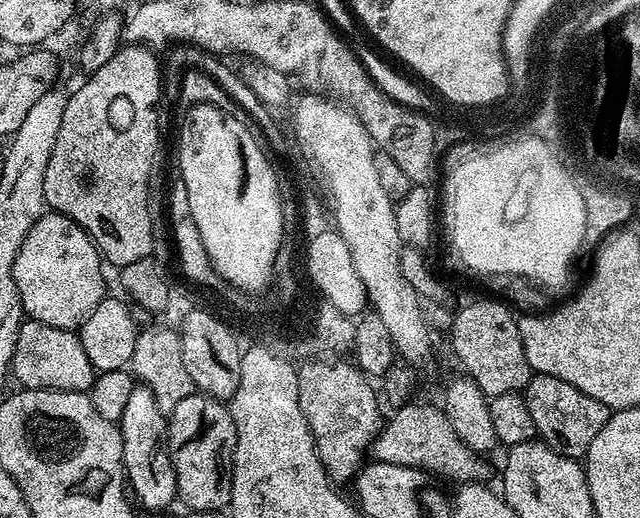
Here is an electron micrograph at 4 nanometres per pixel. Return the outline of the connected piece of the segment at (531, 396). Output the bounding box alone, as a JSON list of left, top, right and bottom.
[523,372,611,457]

